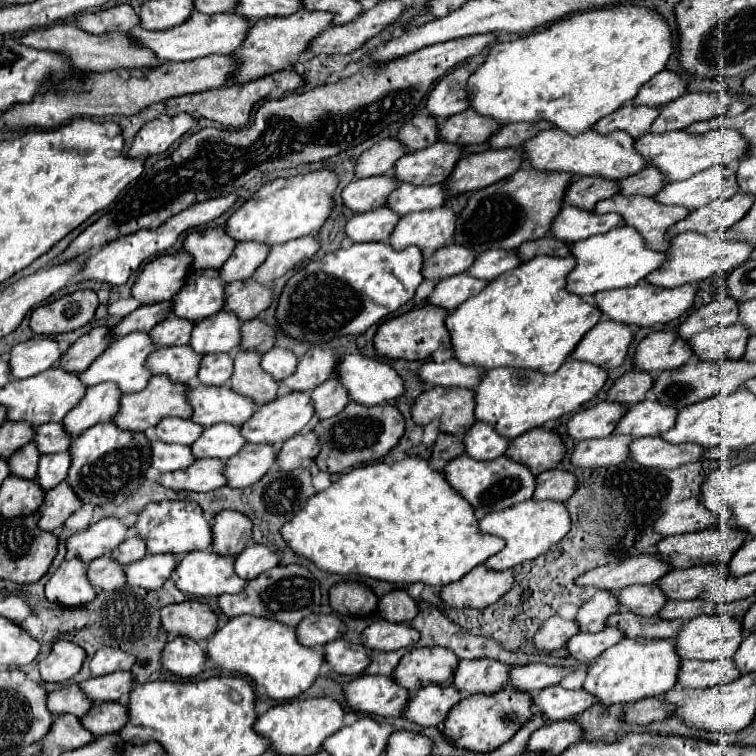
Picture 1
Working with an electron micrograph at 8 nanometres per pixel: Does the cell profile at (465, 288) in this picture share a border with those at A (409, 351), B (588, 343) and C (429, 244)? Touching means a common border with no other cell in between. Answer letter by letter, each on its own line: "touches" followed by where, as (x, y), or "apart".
A: touches (438, 305)
B: apart
C: apart

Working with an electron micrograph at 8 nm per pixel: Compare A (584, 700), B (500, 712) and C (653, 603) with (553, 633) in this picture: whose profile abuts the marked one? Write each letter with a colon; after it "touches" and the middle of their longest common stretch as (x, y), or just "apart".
A: apart
B: apart
C: apart

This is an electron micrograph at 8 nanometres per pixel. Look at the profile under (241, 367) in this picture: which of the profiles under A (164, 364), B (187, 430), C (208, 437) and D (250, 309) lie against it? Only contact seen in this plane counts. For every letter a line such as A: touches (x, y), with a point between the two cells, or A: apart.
A: apart
B: apart
C: apart
D: apart

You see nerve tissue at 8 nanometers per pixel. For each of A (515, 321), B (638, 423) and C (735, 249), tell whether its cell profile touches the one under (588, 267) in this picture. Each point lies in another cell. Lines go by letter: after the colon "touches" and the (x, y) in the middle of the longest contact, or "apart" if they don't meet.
A: touches (567, 282)
B: apart
C: touches (658, 267)

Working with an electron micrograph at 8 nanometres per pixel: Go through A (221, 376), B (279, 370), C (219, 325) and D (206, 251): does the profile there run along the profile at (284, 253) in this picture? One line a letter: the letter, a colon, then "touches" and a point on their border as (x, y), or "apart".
A: apart
B: apart
C: apart
D: apart

